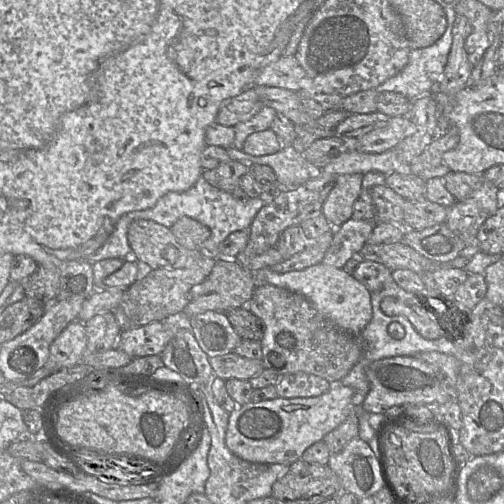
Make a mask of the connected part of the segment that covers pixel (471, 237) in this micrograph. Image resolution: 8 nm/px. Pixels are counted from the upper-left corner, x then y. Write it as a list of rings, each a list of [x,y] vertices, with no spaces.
[[[483,182],[480,189],[464,201],[456,201],[447,208],[446,224],[465,244],[459,256],[472,257],[478,252],[478,232],[483,223],[494,215],[498,206],[499,189],[491,182]]]

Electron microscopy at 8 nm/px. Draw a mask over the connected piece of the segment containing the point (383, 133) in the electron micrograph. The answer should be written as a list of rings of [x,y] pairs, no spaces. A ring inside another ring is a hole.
[[[391,117],[386,126],[356,139],[353,150],[364,153],[382,153],[393,149],[415,131],[416,127],[408,117]]]

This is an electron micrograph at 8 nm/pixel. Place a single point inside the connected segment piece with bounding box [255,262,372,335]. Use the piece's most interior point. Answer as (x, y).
(337, 295)

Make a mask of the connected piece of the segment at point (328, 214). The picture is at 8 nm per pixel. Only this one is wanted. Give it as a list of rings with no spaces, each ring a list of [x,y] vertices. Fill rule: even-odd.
[[[345,174],[336,179],[322,207],[322,214],[333,227],[338,227],[353,214],[353,205],[363,196],[361,174]]]

